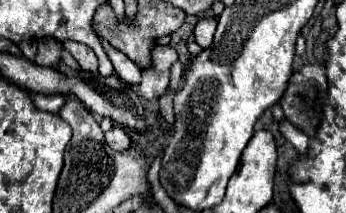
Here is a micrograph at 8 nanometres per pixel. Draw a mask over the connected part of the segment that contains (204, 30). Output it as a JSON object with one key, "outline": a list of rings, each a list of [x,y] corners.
{"outline":[[[202,17],[196,27],[194,27],[194,37],[196,37],[196,43],[200,47],[208,47],[214,39],[214,31],[216,31],[216,25],[218,25],[218,19],[216,17]]]}

